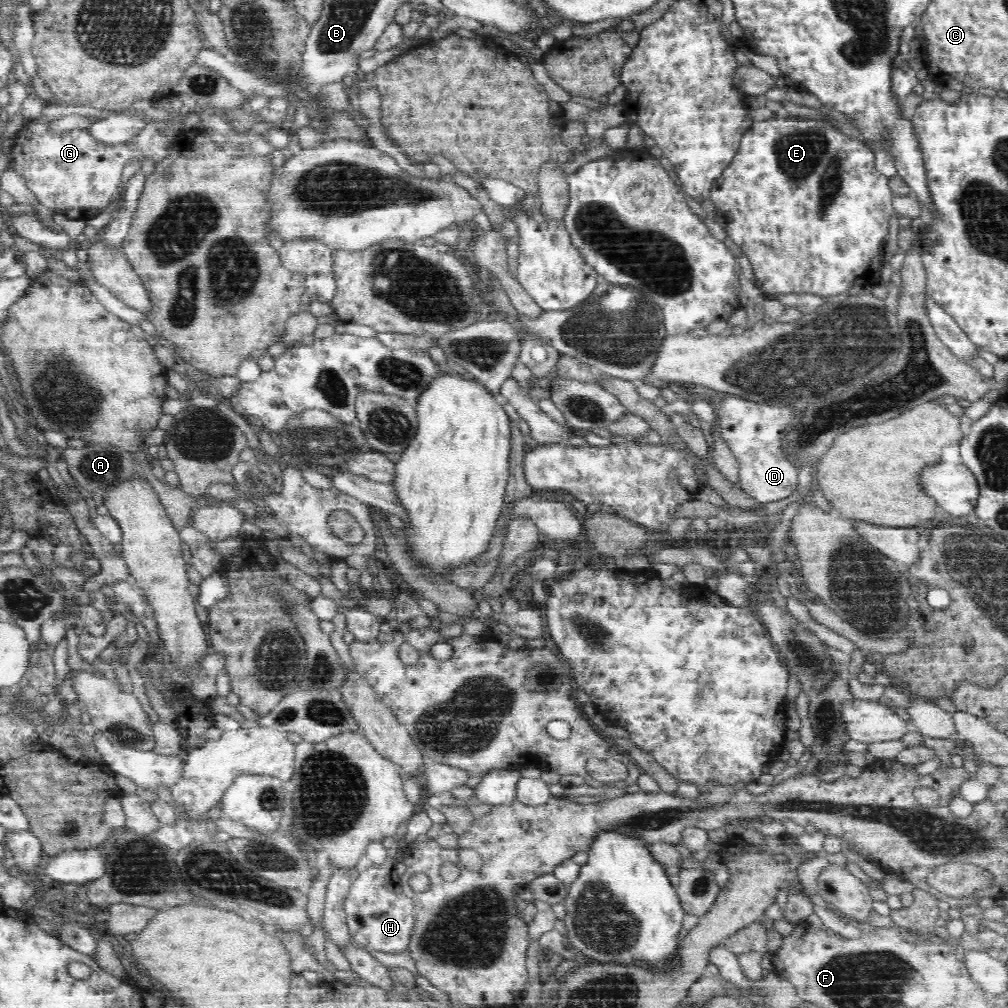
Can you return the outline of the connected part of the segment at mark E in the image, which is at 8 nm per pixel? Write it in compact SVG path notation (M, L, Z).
M774 116L769 120L754 122L748 132L744 132L738 152L733 156L732 162L714 180L709 191L709 199L727 218L727 229L725 229L727 236L730 236L734 244L740 246L741 252L747 256L756 278L756 285L761 288L763 294L773 297L779 294L803 292L822 295L822 297L830 299L845 296L854 284L873 287L882 283L880 269L885 262L884 256L882 256L883 243L884 238L888 236L888 222L894 213L892 196L889 179L876 169L875 153L871 147L862 141L844 135L824 120L792 116L790 118Z

